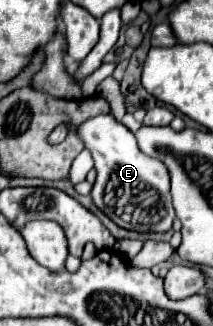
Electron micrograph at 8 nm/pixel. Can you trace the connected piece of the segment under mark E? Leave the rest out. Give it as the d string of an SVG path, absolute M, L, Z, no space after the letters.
M96 116L90 118L86 124L80 128L80 136L88 150L94 156L94 168L96 168L96 182L92 186L92 202L96 204L98 210L102 210L116 226L134 230L134 232L168 232L172 228L172 222L176 218L174 208L172 208L172 198L170 198L170 174L168 168L146 154L140 152L134 134L120 122L114 120L114 116Z

